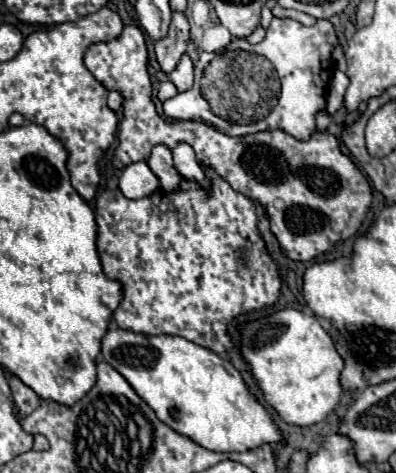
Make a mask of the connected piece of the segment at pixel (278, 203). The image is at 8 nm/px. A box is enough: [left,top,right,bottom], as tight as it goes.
[84,25,372,261]

